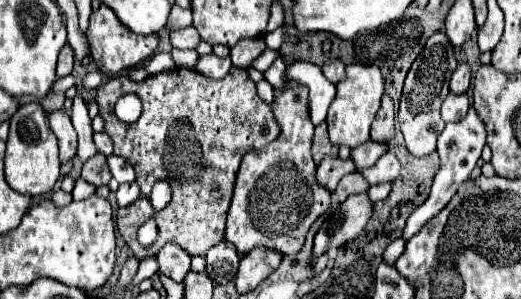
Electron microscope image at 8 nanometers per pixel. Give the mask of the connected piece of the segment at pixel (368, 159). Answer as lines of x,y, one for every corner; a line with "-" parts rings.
369,140
369,142
353,148
351,150
351,158
357,164
357,170
363,170
367,166
373,166
377,162
377,158
381,158
387,152
387,148
389,148
387,142
373,142
373,140

